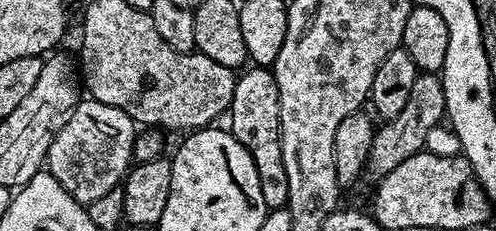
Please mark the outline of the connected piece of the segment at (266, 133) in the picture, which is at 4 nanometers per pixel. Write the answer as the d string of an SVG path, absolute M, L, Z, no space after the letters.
M251 67L236 76L230 117L229 131L237 143L241 143L241 147L253 155L253 167L257 167L261 196L265 198L268 210L284 208L289 195L289 179L285 179L285 159L281 159L279 96L275 75L270 68Z

